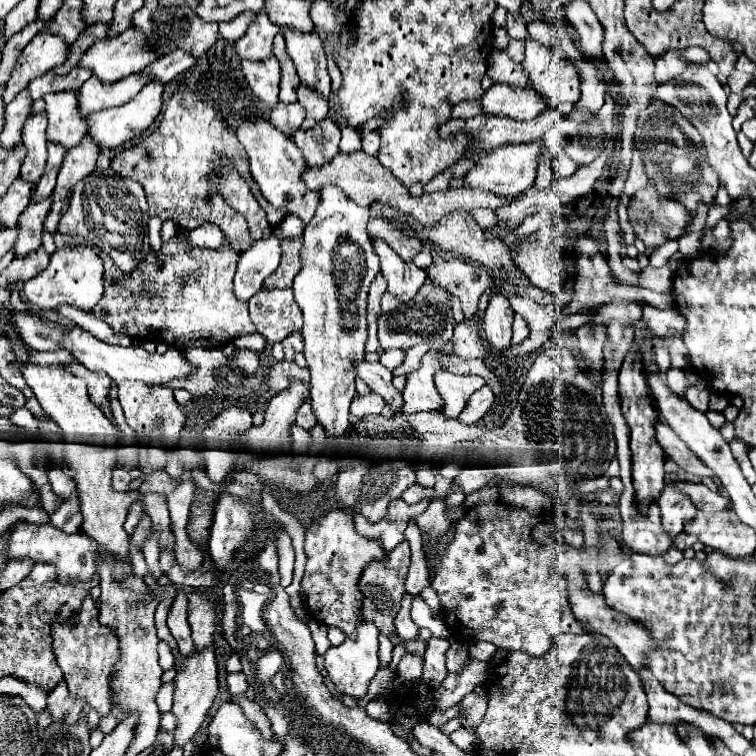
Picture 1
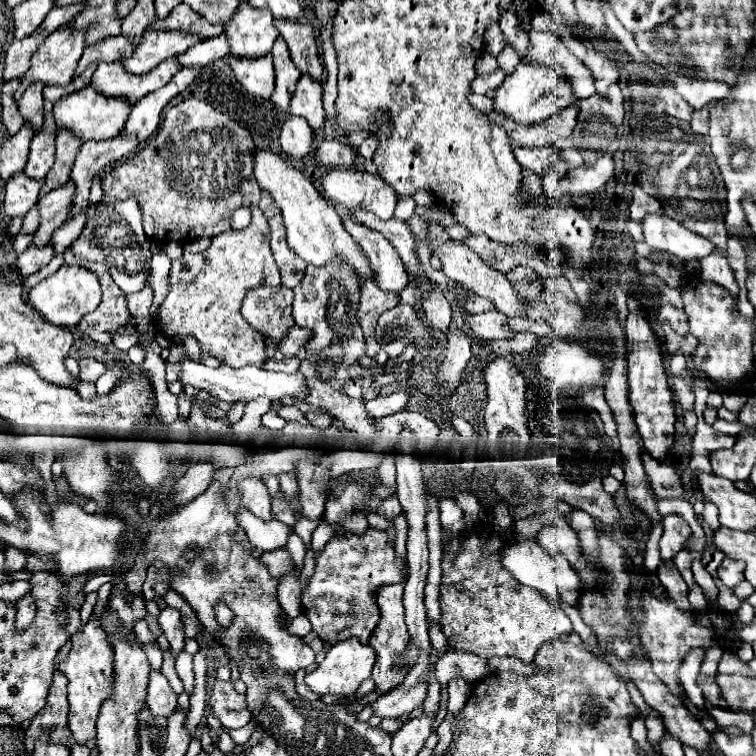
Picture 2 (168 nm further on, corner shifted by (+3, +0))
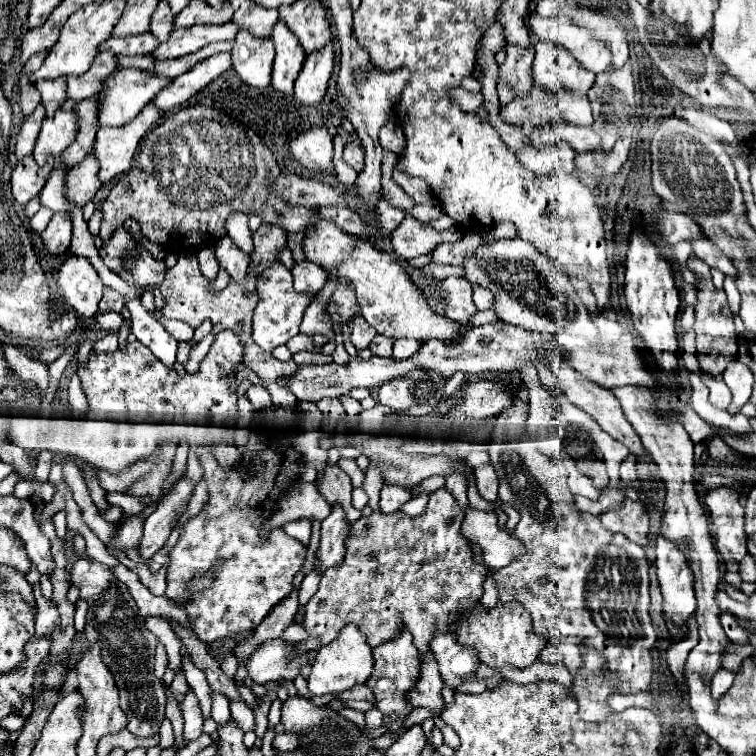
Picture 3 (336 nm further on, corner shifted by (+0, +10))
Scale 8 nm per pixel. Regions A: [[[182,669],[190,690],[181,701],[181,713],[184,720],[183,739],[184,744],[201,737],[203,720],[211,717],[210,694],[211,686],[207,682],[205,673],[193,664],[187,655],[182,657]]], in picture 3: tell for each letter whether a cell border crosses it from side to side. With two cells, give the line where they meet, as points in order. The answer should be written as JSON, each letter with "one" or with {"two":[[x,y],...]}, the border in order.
{"A":{"two":[[190,689],[196,696],[200,712],[204,717]]}}

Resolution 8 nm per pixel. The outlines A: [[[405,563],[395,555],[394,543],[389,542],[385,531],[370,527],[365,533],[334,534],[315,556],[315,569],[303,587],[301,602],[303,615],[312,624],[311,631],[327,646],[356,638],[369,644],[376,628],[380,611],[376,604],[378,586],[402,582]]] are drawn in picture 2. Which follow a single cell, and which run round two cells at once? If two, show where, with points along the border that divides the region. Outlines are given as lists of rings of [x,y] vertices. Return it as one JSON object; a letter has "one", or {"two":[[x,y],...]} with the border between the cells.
{"A":"one"}

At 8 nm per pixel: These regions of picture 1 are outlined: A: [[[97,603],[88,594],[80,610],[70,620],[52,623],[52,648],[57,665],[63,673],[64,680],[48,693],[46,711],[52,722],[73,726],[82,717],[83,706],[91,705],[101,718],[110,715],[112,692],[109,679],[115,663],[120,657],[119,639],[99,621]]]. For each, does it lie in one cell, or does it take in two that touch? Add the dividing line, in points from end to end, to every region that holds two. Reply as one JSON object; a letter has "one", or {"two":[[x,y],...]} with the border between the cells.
{"A":{"two":[[63,681],[66,683],[68,692],[73,697],[81,697],[86,702]]}}

